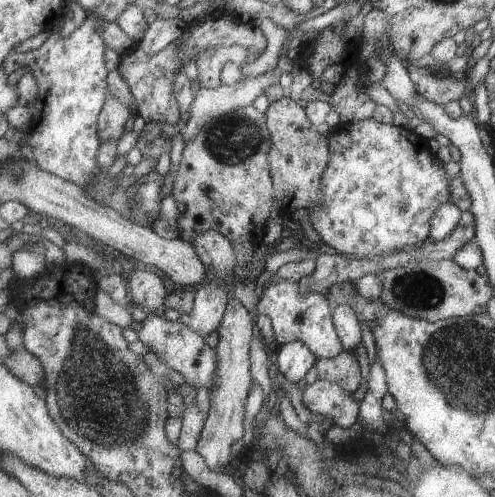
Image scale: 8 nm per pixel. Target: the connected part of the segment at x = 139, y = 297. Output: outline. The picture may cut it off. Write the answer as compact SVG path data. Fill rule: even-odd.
M147 270L129 272L129 290L132 303L147 308L153 314L160 313L165 305L167 288L165 282Z

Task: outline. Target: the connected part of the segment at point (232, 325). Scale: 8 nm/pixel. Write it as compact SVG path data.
M232 298L217 330L218 344L214 348L219 357L217 388L210 393L210 410L196 452L204 458L211 471L219 474L223 473L233 460L233 442L243 440L245 436L245 403L249 396L249 388L254 382L251 372L251 342L256 333L256 318L257 315L251 314L249 308L240 300Z

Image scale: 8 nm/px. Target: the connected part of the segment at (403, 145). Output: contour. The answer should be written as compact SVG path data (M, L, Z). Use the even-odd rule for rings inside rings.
M362 120L351 124L339 121L327 135L327 142L330 145L331 164L323 176L326 198L311 214L312 226L327 249L363 259L375 259L430 240L430 220L438 208L451 202L451 190L449 174L445 166L437 162L437 155L429 148L429 140L405 127Z

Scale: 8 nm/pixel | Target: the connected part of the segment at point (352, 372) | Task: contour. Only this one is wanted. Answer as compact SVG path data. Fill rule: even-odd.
M343 351L330 359L318 359L315 368L317 368L319 379L329 380L329 382L341 386L349 394L353 394L361 388L363 372L361 372L361 364L353 351Z

